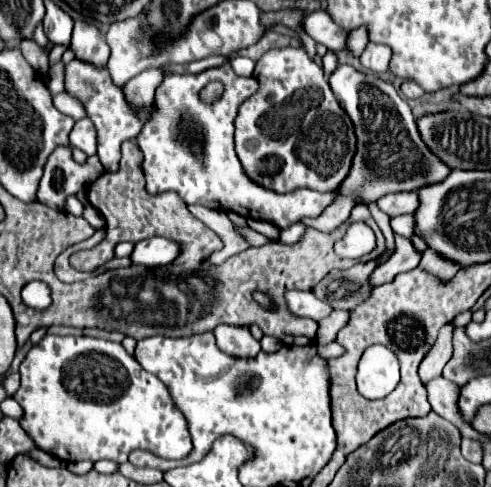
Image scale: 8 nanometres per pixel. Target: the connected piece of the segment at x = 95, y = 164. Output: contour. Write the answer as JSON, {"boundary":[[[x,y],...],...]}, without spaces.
{"boundary":[[[56,148],[44,166],[36,200],[48,208],[60,210],[68,196],[88,188],[102,172],[98,156],[90,156],[86,164],[76,164],[70,148]]]}

